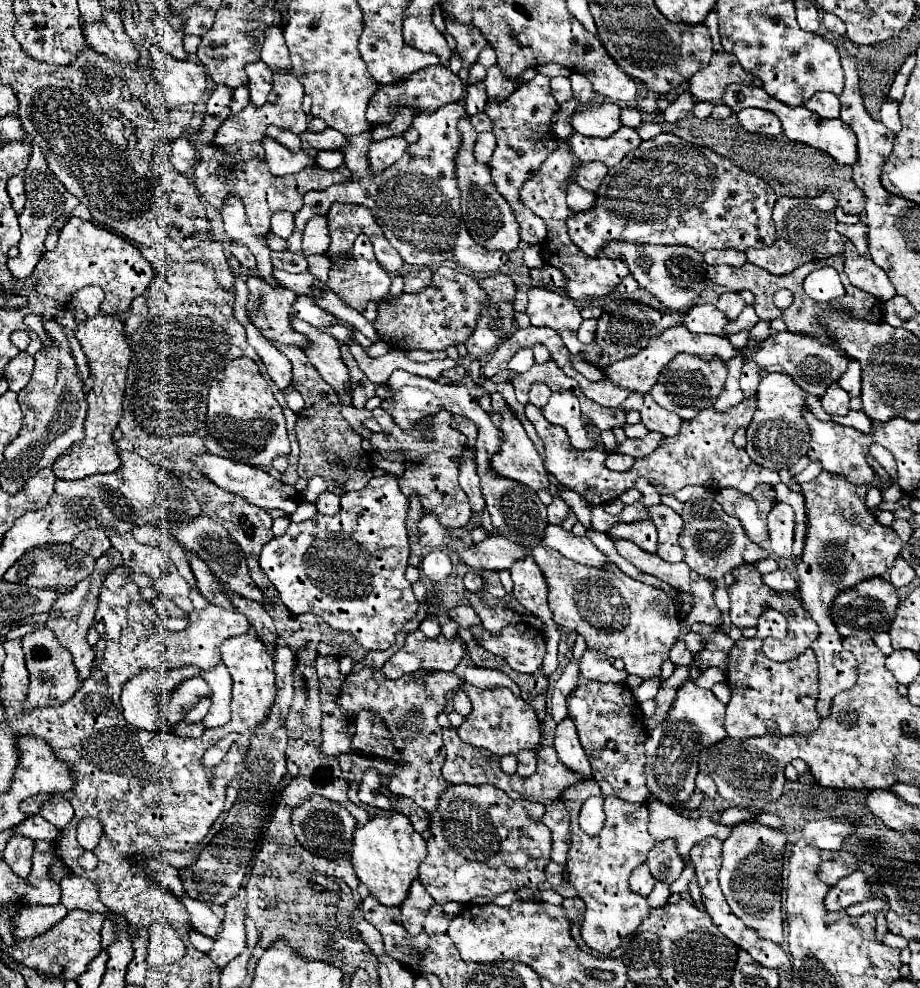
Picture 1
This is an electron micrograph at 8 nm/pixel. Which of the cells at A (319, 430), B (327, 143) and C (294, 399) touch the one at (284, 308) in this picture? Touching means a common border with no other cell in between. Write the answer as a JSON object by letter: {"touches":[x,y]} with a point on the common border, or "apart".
{"A":{"touches":[287,344]},"B":"apart","C":"apart"}

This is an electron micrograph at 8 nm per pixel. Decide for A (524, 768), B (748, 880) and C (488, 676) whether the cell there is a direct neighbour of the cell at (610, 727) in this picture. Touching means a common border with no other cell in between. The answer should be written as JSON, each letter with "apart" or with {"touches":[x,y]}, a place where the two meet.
{"A":"apart","B":"apart","C":"apart"}

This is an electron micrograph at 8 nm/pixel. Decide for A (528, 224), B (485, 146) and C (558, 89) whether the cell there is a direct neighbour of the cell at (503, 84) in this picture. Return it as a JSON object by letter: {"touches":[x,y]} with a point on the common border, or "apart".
{"A":{"touches":[505,99]},"B":"apart","C":"apart"}

